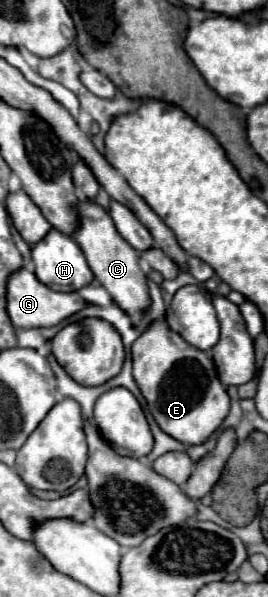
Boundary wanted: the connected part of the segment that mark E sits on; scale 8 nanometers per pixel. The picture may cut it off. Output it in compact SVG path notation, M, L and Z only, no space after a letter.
M165 319L153 321L133 343L133 377L159 427L185 445L199 445L207 441L207 437L223 423L225 415L229 413L229 395L217 377L211 351L201 351L185 343L179 333L169 329Z

